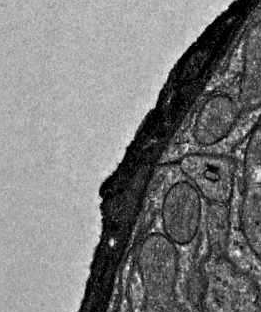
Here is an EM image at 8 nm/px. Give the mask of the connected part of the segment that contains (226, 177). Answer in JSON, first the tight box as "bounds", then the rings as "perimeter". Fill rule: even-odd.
{"bounds":[179,155,235,204],"perimeter":[[[188,155],[179,161],[179,165],[208,201],[228,204],[235,171],[233,160],[221,156]]]}

